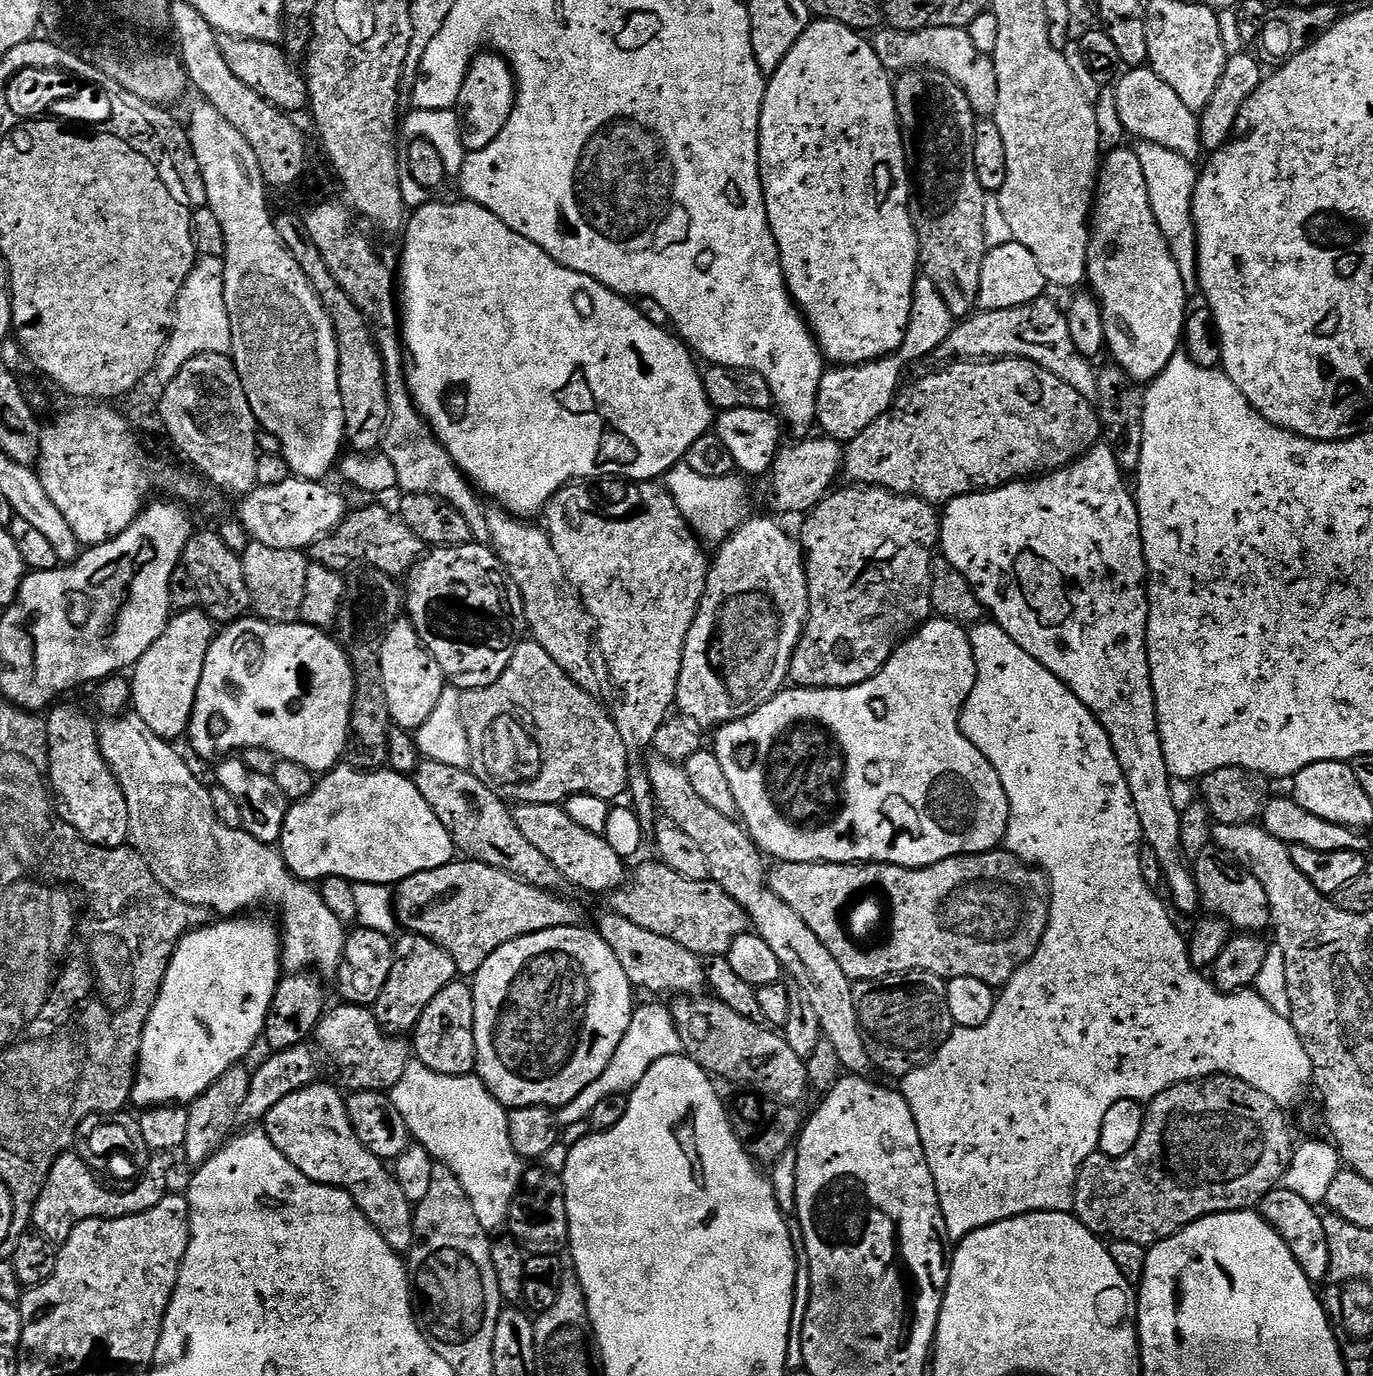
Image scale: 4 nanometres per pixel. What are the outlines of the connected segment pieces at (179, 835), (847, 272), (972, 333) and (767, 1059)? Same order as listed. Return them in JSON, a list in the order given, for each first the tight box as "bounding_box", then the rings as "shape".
[{"bounding_box":[99,715,346,977],"shape":[[[117,715],[115,719],[108,718],[105,724],[99,725],[100,749],[126,798],[128,840],[131,847],[144,859],[146,866],[150,866],[154,878],[158,878],[158,882],[162,882],[162,886],[166,886],[166,890],[174,898],[194,906],[211,908],[213,913],[219,915],[221,912],[224,916],[235,917],[237,914],[247,913],[244,911],[255,904],[268,903],[281,908],[284,911],[280,946],[283,971],[291,974],[315,970],[325,977],[335,977],[344,956],[346,926],[337,916],[330,914],[319,891],[294,874],[273,845],[264,844],[241,827],[231,828],[223,824],[216,816],[211,791],[207,787],[204,789],[203,782],[192,773],[191,766],[172,749],[175,747],[169,741],[154,735],[140,716],[124,715]]]},{"bounding_box":[760,18,920,366],"shape":[[[816,18],[794,42],[786,58],[782,58],[780,65],[767,77],[764,101],[760,107],[760,185],[764,191],[764,209],[768,215],[768,225],[780,255],[784,285],[788,288],[792,303],[799,309],[808,331],[815,337],[821,357],[836,366],[868,363],[899,353],[903,334],[906,332],[907,318],[910,316],[912,287],[920,268],[920,247],[908,209],[910,173],[906,167],[904,142],[900,139],[900,120],[896,117],[893,87],[889,73],[877,58],[871,43],[861,33],[842,26],[842,22],[837,20]]]},{"bounding_box":[942,298,1097,398],"shape":[[[1041,298],[1030,304],[1014,306],[1013,309],[994,310],[993,312],[977,311],[949,331],[942,345],[942,352],[948,358],[964,360],[995,360],[997,358],[1015,358],[1032,360],[1042,370],[1050,370],[1066,386],[1074,386],[1078,394],[1092,398],[1096,396],[1097,369],[1092,369],[1093,361],[1078,354],[1078,346],[1070,338],[1070,326],[1066,326],[1065,311],[1054,306],[1054,303]]]},{"bounding_box":[670,994,810,1105],"shape":[[[680,994],[673,1000],[676,1001],[670,1004],[672,1021],[682,1038],[684,1052],[699,1068],[703,1068],[713,1077],[721,1076],[722,1079],[733,1080],[736,1084],[745,1084],[748,1087],[745,1089],[781,1104],[799,1105],[799,1100],[810,1092],[805,1057],[794,1054],[794,1050],[790,1050],[779,1031],[750,1018],[742,1018],[742,1014],[734,1014],[730,1006],[726,1006],[711,994]]]}]

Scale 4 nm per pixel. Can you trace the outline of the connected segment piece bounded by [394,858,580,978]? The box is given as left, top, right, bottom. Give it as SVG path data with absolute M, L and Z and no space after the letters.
M471 858L461 861L414 874L394 888L399 927L441 944L454 958L461 977L475 977L482 962L506 942L542 930L566 928L579 921L575 902L563 900L555 891L539 888L513 873Z

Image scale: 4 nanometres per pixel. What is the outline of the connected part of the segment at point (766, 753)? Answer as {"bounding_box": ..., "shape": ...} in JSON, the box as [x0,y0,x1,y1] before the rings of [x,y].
{"bounding_box":[714,618,1009,868],"shape":[[[929,618],[919,625],[897,647],[891,658],[883,664],[878,674],[874,674],[866,682],[855,684],[849,688],[798,688],[788,686],[785,692],[780,692],[777,696],[769,695],[767,699],[756,705],[755,710],[749,716],[744,716],[740,720],[732,720],[728,724],[719,725],[715,729],[716,745],[714,751],[718,762],[722,766],[722,774],[726,776],[726,782],[730,784],[730,794],[734,796],[736,810],[739,819],[748,830],[756,847],[760,849],[765,857],[773,856],[771,859],[776,862],[789,864],[790,862],[810,862],[811,864],[893,864],[894,866],[902,866],[903,868],[925,868],[931,864],[942,862],[951,856],[969,856],[970,854],[978,854],[979,852],[991,852],[999,849],[1004,842],[1004,834],[1007,828],[1007,820],[1009,814],[1008,799],[1005,791],[1002,790],[1002,784],[998,778],[998,774],[994,770],[994,766],[990,766],[990,762],[984,759],[982,750],[978,750],[978,746],[974,746],[974,742],[970,742],[964,736],[963,730],[960,728],[960,710],[964,706],[964,701],[970,689],[976,681],[976,663],[974,662],[974,650],[970,639],[970,632],[963,624],[956,624],[952,620],[943,618]]]}

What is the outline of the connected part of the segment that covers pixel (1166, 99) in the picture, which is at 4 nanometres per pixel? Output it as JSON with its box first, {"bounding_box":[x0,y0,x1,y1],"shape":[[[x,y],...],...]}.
{"bounding_box":[1115,66,1202,162],"shape":[[[1145,66],[1143,68],[1133,68],[1125,71],[1119,77],[1115,85],[1116,91],[1116,116],[1120,119],[1120,124],[1132,136],[1137,136],[1137,141],[1149,140],[1158,146],[1166,146],[1182,158],[1196,162],[1199,161],[1202,145],[1200,142],[1200,122],[1197,113],[1190,111],[1182,98],[1158,78],[1152,69]]]}

